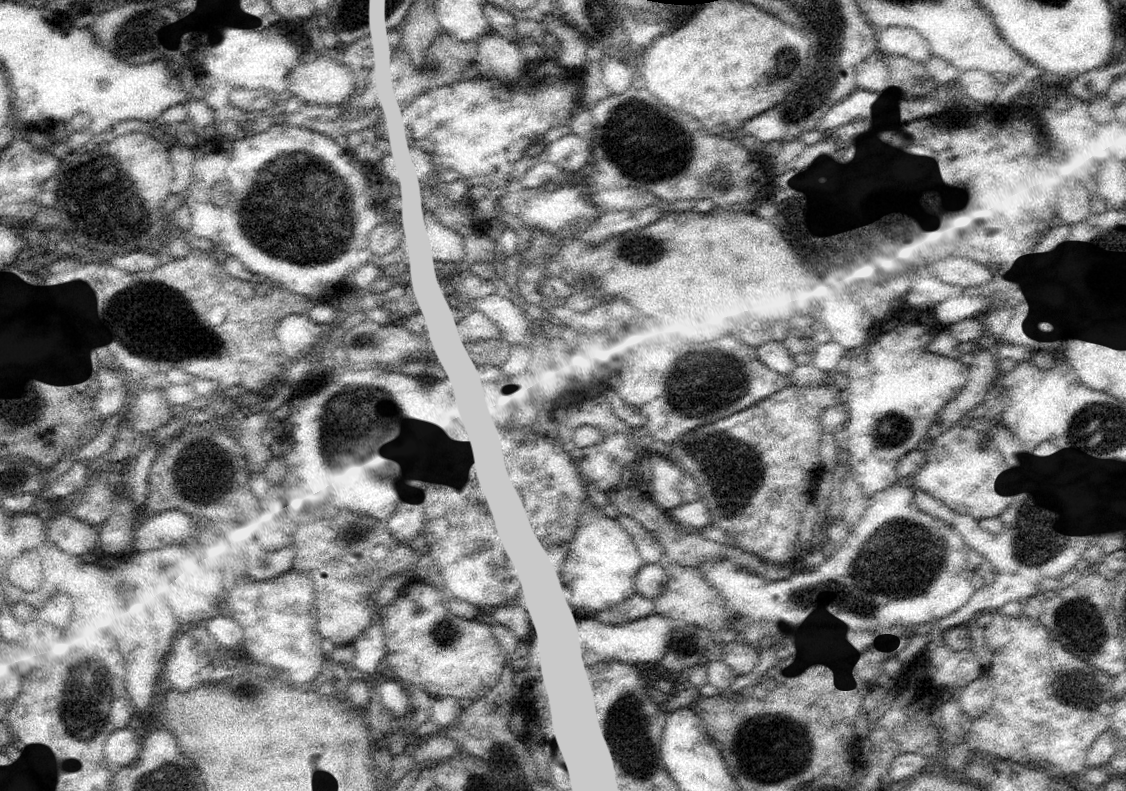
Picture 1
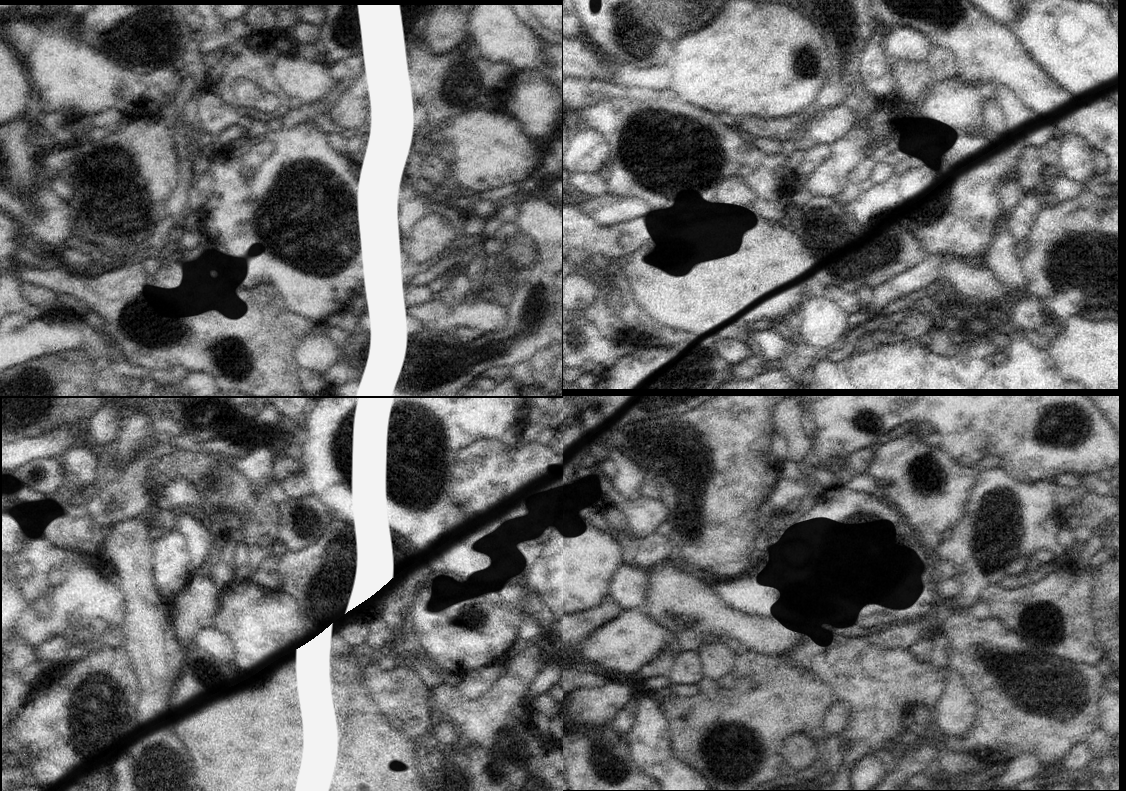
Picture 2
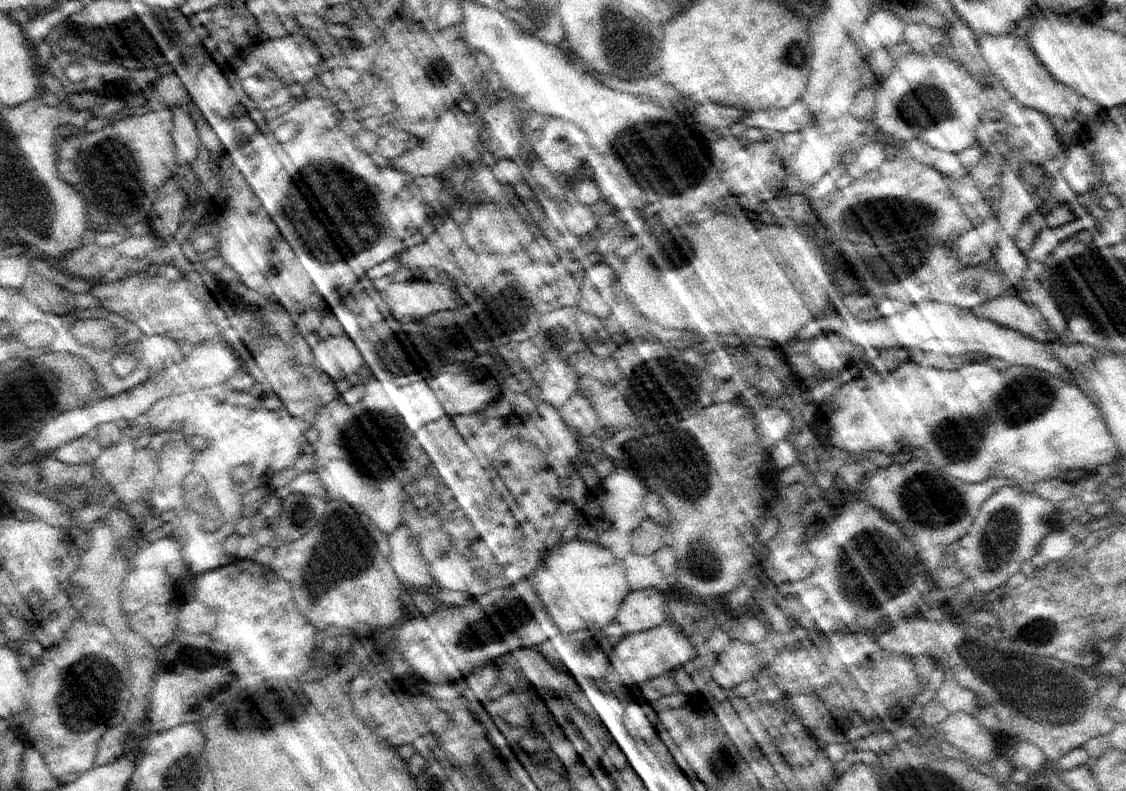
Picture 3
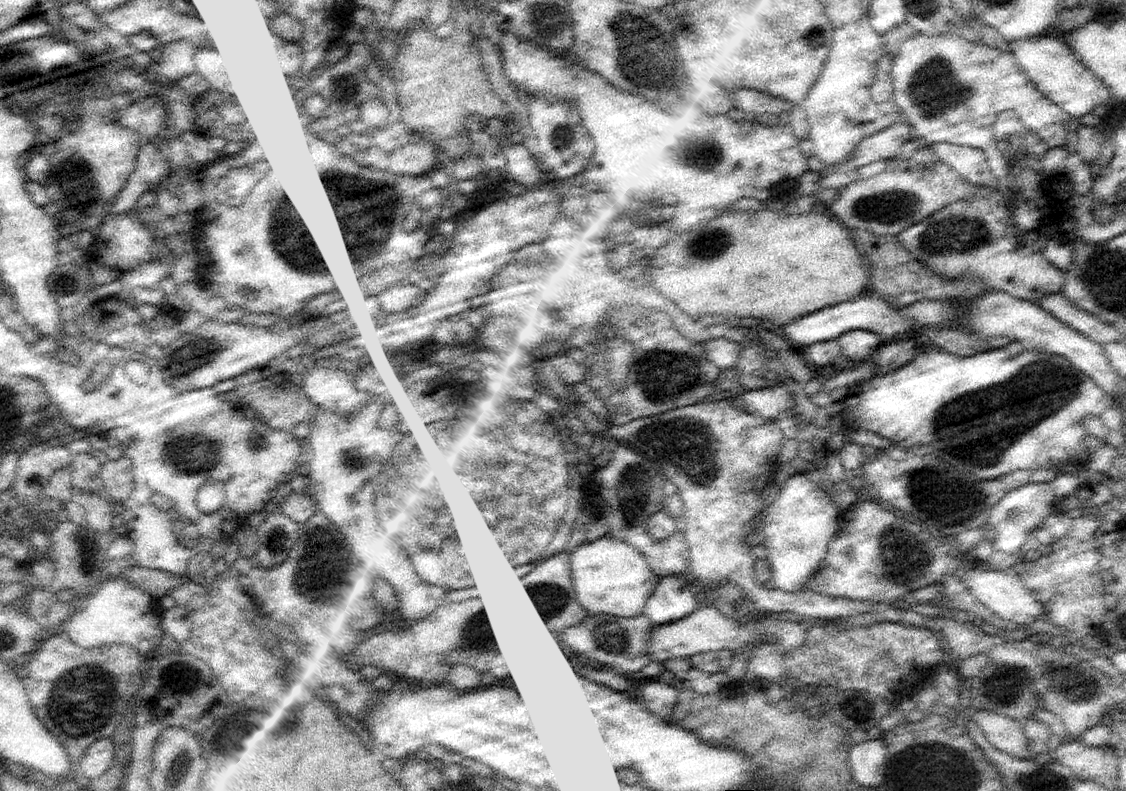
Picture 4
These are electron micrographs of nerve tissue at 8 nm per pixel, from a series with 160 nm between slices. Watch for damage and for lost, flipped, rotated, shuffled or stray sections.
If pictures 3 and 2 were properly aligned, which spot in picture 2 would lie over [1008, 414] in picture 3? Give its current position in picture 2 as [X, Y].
[1002, 400]

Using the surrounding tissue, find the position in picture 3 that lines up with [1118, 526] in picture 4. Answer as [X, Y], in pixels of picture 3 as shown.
[1101, 539]

